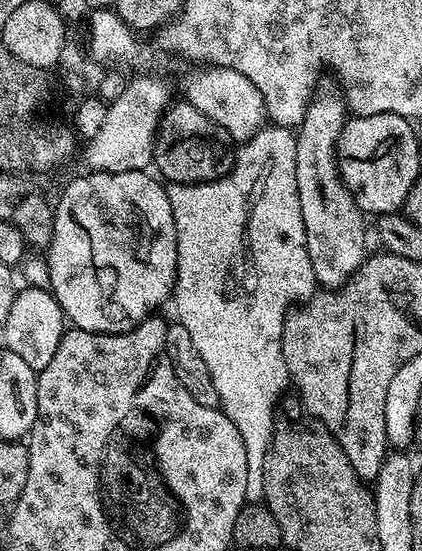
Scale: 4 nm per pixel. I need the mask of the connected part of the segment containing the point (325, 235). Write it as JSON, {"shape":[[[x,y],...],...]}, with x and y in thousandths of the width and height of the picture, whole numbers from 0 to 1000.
{"shape":[[[758,160],[727,191],[723,216],[706,229],[699,254],[704,350],[723,410],[725,454],[732,456],[749,512],[775,525],[810,523],[870,468],[860,388],[806,325],[794,287],[796,254],[825,205],[820,183],[796,160]]]}

